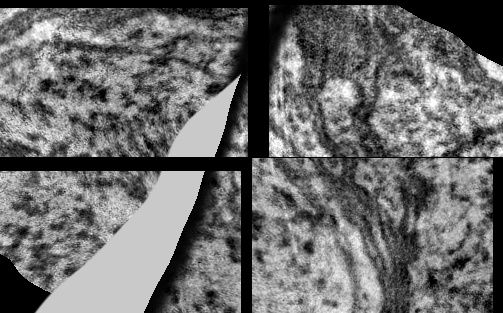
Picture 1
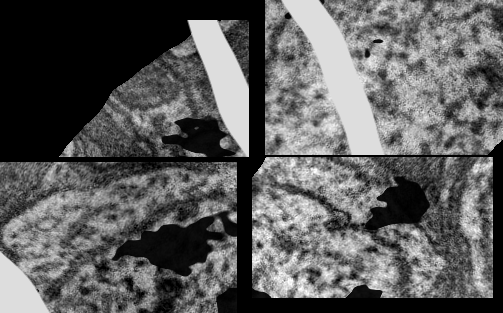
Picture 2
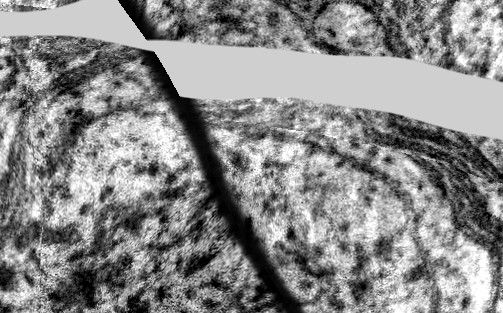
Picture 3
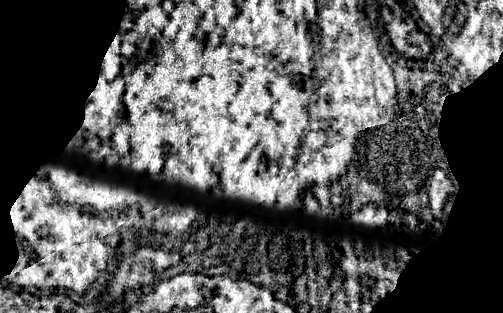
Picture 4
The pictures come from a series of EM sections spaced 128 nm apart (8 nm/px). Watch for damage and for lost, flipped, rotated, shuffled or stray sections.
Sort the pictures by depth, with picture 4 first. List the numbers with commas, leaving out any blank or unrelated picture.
4, 2, 1, 3

